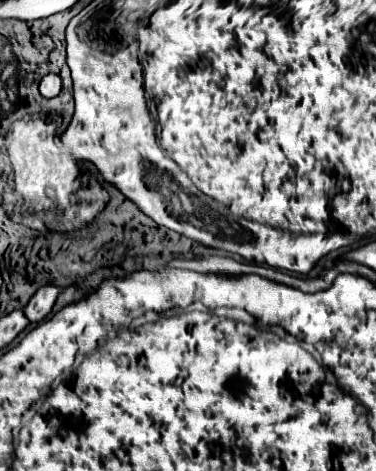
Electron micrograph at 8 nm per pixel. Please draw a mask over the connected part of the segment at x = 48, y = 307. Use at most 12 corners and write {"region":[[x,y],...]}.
{"region":[[40,287],[24,307],[30,323],[40,323],[54,307],[58,287]]}

